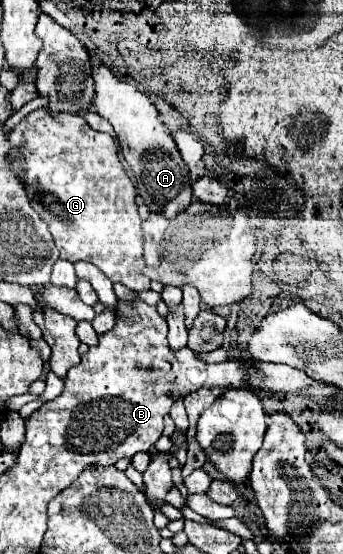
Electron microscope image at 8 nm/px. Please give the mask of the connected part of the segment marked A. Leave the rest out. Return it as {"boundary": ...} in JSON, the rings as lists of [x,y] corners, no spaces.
{"boundary":[[[97,66],[93,72],[93,80],[95,112],[115,128],[121,154],[133,172],[139,196],[153,214],[163,214],[167,216],[167,220],[173,220],[193,202],[193,192],[187,164],[181,160],[177,144],[167,132],[167,126],[163,124],[157,108],[143,92],[137,90],[137,86],[117,80],[107,66]]]}

